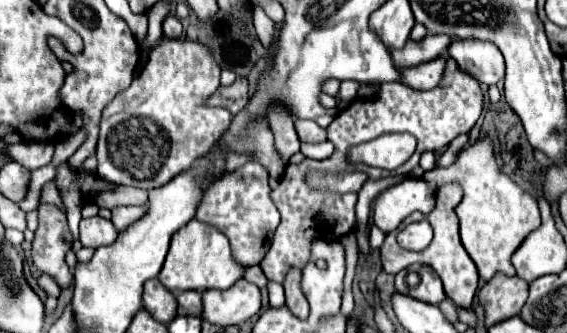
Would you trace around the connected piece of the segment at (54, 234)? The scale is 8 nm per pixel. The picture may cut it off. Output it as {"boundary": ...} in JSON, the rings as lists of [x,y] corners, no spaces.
{"boundary":[[[41,202],[39,208],[39,228],[33,240],[33,262],[41,272],[51,274],[61,288],[71,282],[71,272],[65,264],[65,256],[71,250],[73,234],[67,226],[67,216],[59,206]]]}

